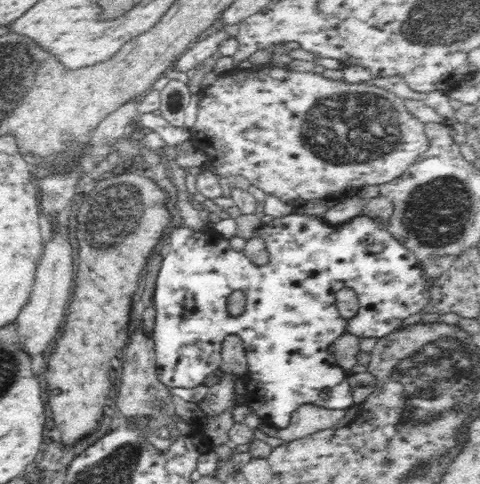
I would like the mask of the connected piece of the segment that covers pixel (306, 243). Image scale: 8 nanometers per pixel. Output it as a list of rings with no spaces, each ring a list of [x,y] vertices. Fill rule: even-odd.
[[[298,213],[288,214],[288,216],[280,216],[274,218],[266,225],[256,228],[256,235],[264,239],[266,249],[268,249],[268,256],[270,262],[263,264],[261,267],[252,263],[252,260],[244,254],[244,251],[236,251],[236,248],[229,246],[229,240],[221,238],[216,230],[202,230],[193,231],[188,227],[175,227],[170,230],[169,240],[165,242],[165,249],[162,254],[161,267],[158,272],[155,293],[154,293],[154,306],[156,307],[155,325],[152,332],[152,340],[155,348],[155,371],[157,377],[162,384],[168,388],[196,388],[203,384],[204,380],[210,374],[220,370],[221,346],[223,339],[230,334],[238,335],[242,342],[246,344],[246,352],[248,352],[248,377],[246,379],[246,393],[244,394],[243,402],[247,407],[252,408],[252,411],[267,425],[272,426],[276,430],[284,430],[290,426],[292,414],[301,406],[312,404],[314,406],[328,408],[328,409],[350,409],[356,403],[353,401],[353,394],[351,392],[350,383],[348,382],[349,374],[345,370],[335,367],[333,357],[328,352],[330,344],[332,344],[339,336],[344,333],[352,333],[358,338],[382,338],[391,332],[397,330],[398,326],[402,324],[404,318],[412,316],[423,310],[428,304],[431,294],[429,293],[428,281],[423,279],[423,268],[419,260],[399,241],[391,235],[387,229],[388,224],[384,224],[383,220],[379,218],[371,218],[371,216],[364,216],[360,214],[356,218],[352,218],[346,224],[340,226],[329,226],[325,218],[314,217],[314,215],[302,215]],[[344,286],[352,288],[357,294],[359,300],[359,309],[357,315],[350,319],[343,319],[338,316],[335,308],[335,294]],[[236,290],[242,290],[246,294],[246,312],[240,316],[230,316],[226,310],[228,304],[228,296]],[[324,390],[331,390],[331,396],[328,400],[322,400],[320,394]]]

